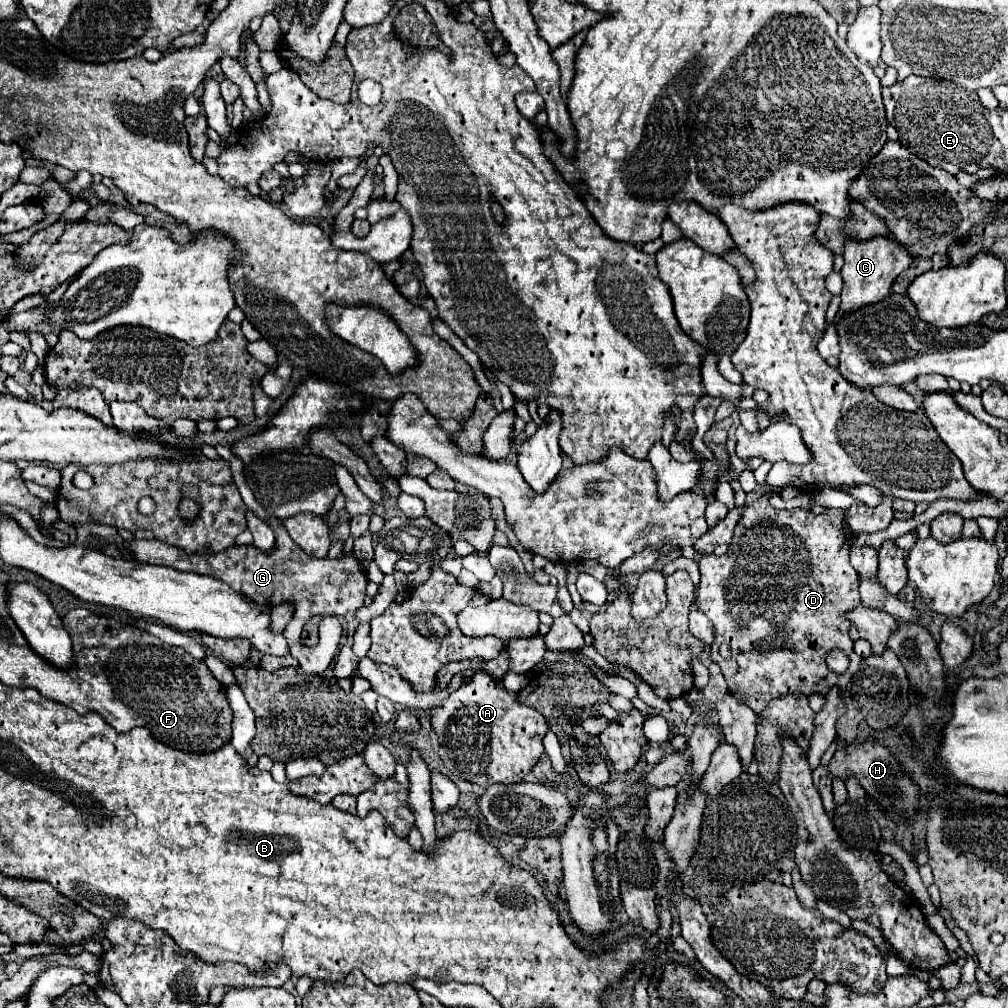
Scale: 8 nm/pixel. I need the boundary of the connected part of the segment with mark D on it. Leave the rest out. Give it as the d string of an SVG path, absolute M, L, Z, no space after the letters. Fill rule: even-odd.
M762 495L744 509L726 555L702 557L698 563L702 581L696 593L696 609L702 611L716 627L712 659L720 665L728 691L744 695L736 699L746 703L756 715L760 715L760 711L772 699L790 693L802 693L806 697L812 693L826 695L832 687L842 691L842 699L848 705L850 693L846 687L862 665L862 657L852 651L852 639L848 637L850 621L844 619L848 611L860 605L860 577L848 561L854 535L850 527L844 525L844 511L840 509L830 509L822 515L814 515L812 511L804 509L778 511L772 509L768 497L770 495ZM722 643L730 647L728 659L720 657L718 653ZM832 649L840 649L850 657L848 673L836 675L828 671L824 659Z

